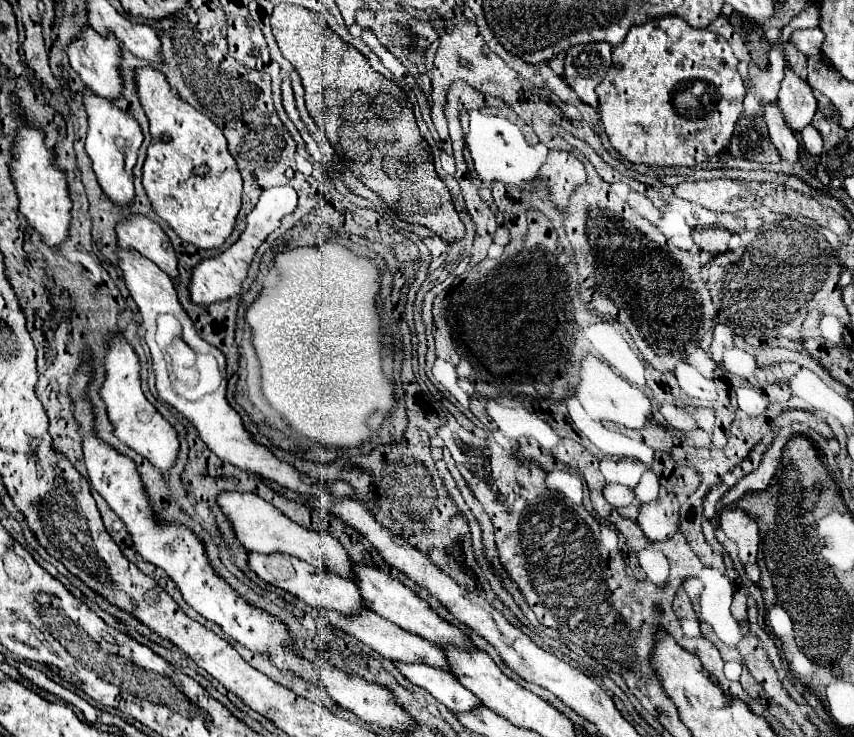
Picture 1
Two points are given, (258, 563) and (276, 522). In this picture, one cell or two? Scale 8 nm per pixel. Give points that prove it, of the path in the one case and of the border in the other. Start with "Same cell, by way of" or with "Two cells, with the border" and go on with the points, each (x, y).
Two cells, with the border (246, 550), (264, 554), (288, 553), (293, 557), (308, 561), (314, 566), (322, 564), (324, 568), (340, 576)

